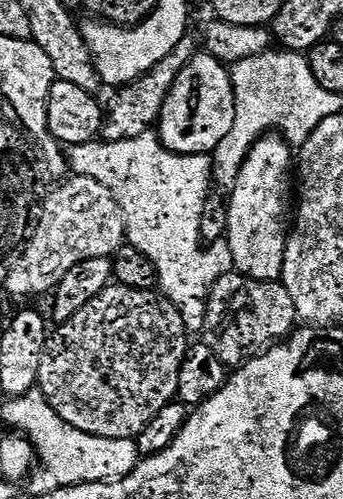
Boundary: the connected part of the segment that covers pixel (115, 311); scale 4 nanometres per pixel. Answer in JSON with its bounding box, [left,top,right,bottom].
[37,284,187,439]

